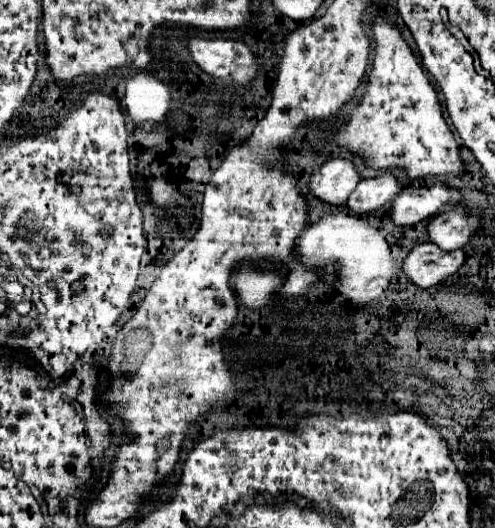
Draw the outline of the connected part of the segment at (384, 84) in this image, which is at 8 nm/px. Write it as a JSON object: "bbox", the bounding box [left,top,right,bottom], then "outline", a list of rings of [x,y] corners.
{"bbox":[338,19,464,181],"outline":[[[386,19],[374,21],[376,57],[368,89],[360,105],[350,113],[350,121],[338,135],[338,145],[358,153],[372,169],[402,167],[408,179],[416,181],[428,175],[460,175],[464,171],[454,141],[438,103],[438,95],[422,73],[414,53],[400,31]]]}

